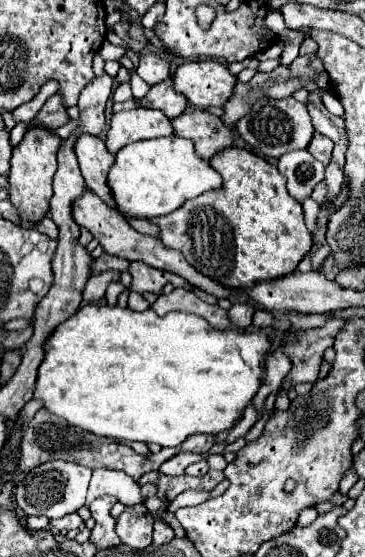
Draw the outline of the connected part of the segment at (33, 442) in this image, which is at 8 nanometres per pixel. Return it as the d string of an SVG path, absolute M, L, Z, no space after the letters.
M41 408L35 418L29 422L27 432L23 434L23 442L21 442L21 456L17 462L17 468L27 472L31 468L37 468L39 464L47 462L47 460L67 460L67 462L75 462L75 464L83 464L91 470L97 468L109 468L109 470L123 470L129 476L133 476L135 480L139 480L145 472L151 470L159 470L159 466L169 460L171 456L175 456L175 452L207 452L211 446L215 444L215 436L191 436L187 438L179 448L161 448L161 452L157 454L147 454L141 456L137 452L133 452L127 444L115 442L115 440L107 440L107 438L99 438L93 436L89 432L83 432L81 428L69 426L65 420L49 414L45 408Z

